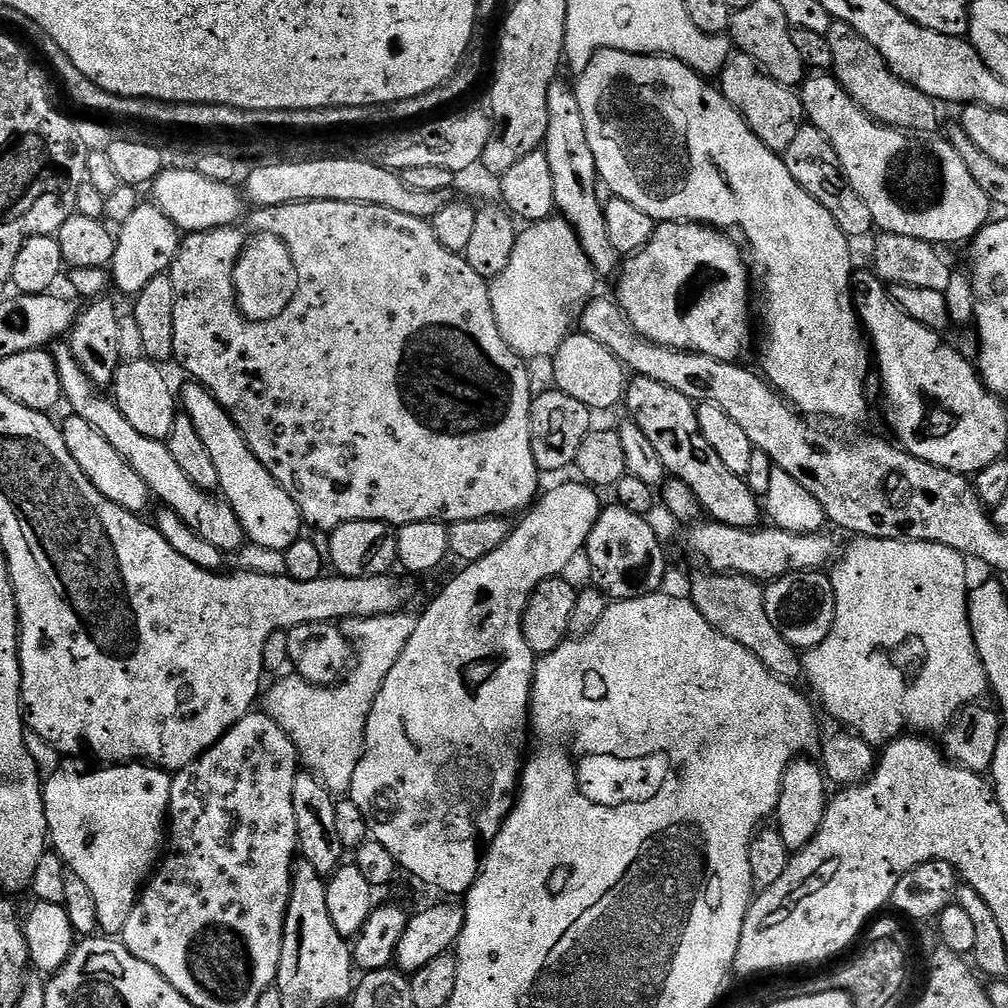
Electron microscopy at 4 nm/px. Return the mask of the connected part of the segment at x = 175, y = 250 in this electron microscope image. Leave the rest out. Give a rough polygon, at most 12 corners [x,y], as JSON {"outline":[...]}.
{"outline":[[151,202],[119,225],[115,291],[139,296],[171,269],[182,233]]}

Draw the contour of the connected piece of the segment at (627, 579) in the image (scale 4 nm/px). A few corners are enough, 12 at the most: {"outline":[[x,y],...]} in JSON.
{"outline":[[612,502],[586,545],[609,601],[665,587],[668,560],[645,517]]}

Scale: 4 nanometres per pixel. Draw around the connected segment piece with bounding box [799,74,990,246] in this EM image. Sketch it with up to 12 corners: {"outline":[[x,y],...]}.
{"outline":[[835,76],[799,89],[881,233],[937,246],[989,223],[940,134],[871,120]]}

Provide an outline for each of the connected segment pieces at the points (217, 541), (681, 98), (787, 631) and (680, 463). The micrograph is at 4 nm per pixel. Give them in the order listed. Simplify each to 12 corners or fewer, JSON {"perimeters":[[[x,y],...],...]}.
{"perimeters":[[[67,343],[51,353],[63,399],[163,507],[231,554],[246,544],[228,501],[194,486],[165,441],[138,434]],[[603,48],[575,81],[599,183],[744,232],[759,371],[868,416],[849,237],[715,83]],[[823,571],[787,572],[764,588],[766,618],[794,649],[834,626]],[[645,376],[623,403],[665,473],[715,523],[750,529],[761,501],[698,430],[697,405]]]}

